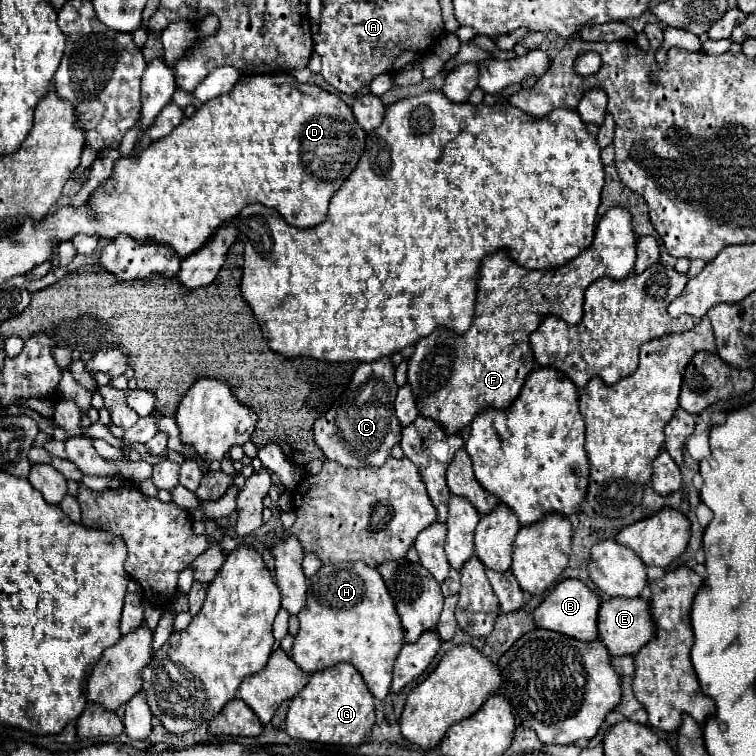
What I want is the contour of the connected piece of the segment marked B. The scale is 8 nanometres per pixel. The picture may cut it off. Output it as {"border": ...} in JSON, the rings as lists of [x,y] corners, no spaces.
{"border":[[[564,579],[558,583],[550,595],[540,603],[540,607],[534,613],[534,621],[542,629],[560,631],[568,637],[580,639],[580,641],[596,641],[598,639],[598,609],[600,609],[600,597],[582,581],[578,579]]]}

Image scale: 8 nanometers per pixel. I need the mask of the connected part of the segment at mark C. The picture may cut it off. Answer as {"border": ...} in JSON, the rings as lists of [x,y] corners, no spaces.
{"border":[[[388,357],[358,365],[346,393],[340,397],[340,405],[328,409],[328,413],[314,423],[314,441],[326,459],[344,467],[384,465],[392,447],[400,443],[402,437],[402,429],[394,413],[396,393],[398,389],[394,383],[394,367]]]}

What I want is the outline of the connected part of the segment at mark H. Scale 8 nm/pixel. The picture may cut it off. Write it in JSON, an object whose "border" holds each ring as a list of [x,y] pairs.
{"border":[[[364,561],[322,565],[320,571],[308,579],[308,601],[306,607],[298,613],[298,621],[300,621],[300,631],[294,637],[292,659],[304,673],[322,671],[336,663],[352,663],[376,699],[382,701],[390,693],[392,667],[404,645],[404,633],[394,601],[384,585],[382,575],[376,569],[364,565]]]}

